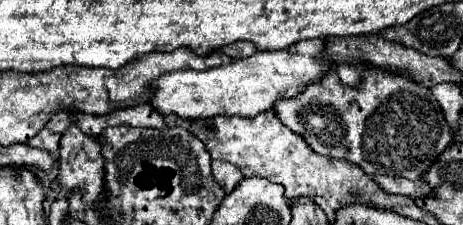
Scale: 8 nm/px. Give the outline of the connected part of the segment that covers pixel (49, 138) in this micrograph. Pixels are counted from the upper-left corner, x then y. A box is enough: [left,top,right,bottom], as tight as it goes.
[27,128,61,154]

